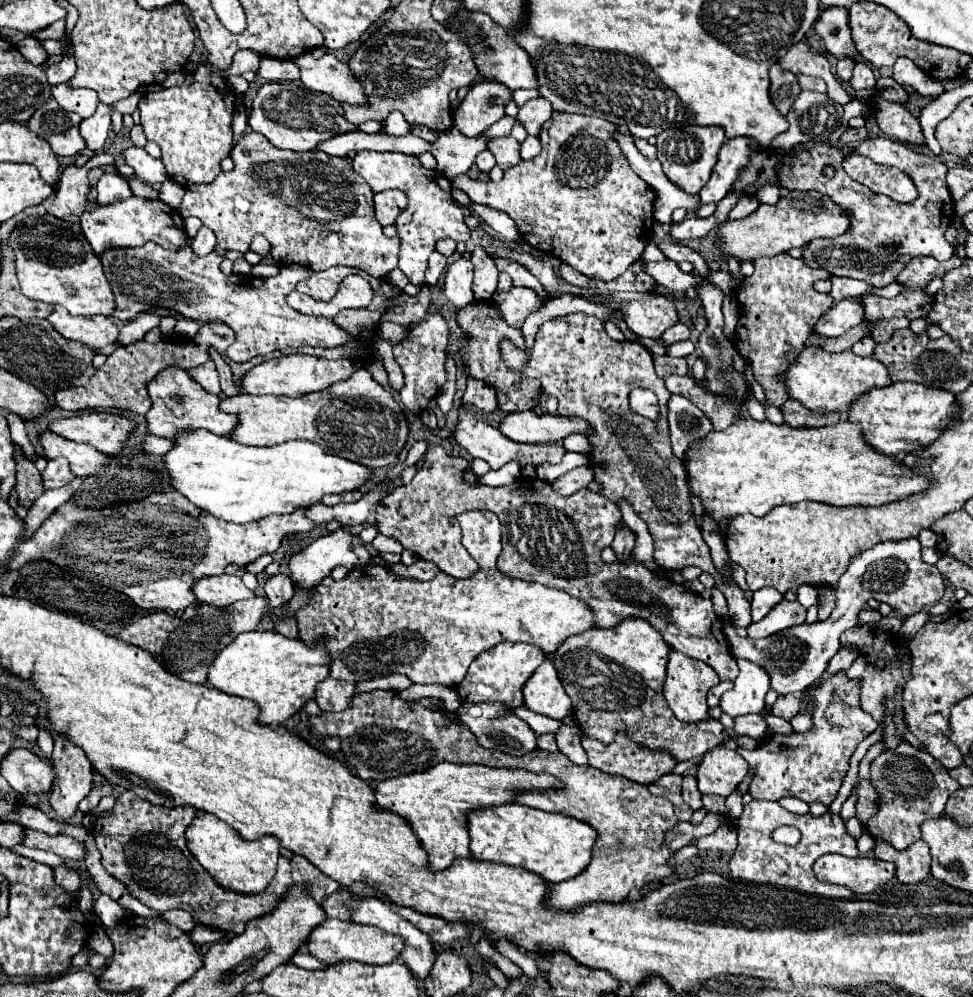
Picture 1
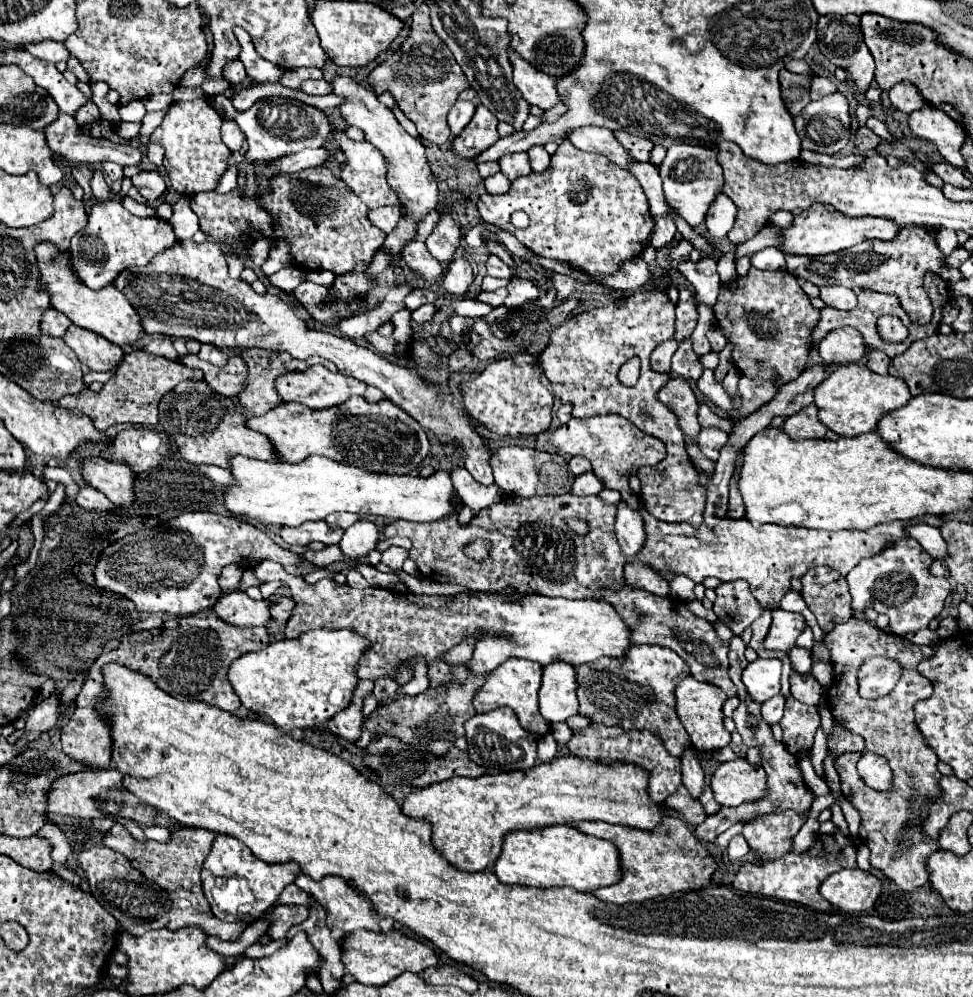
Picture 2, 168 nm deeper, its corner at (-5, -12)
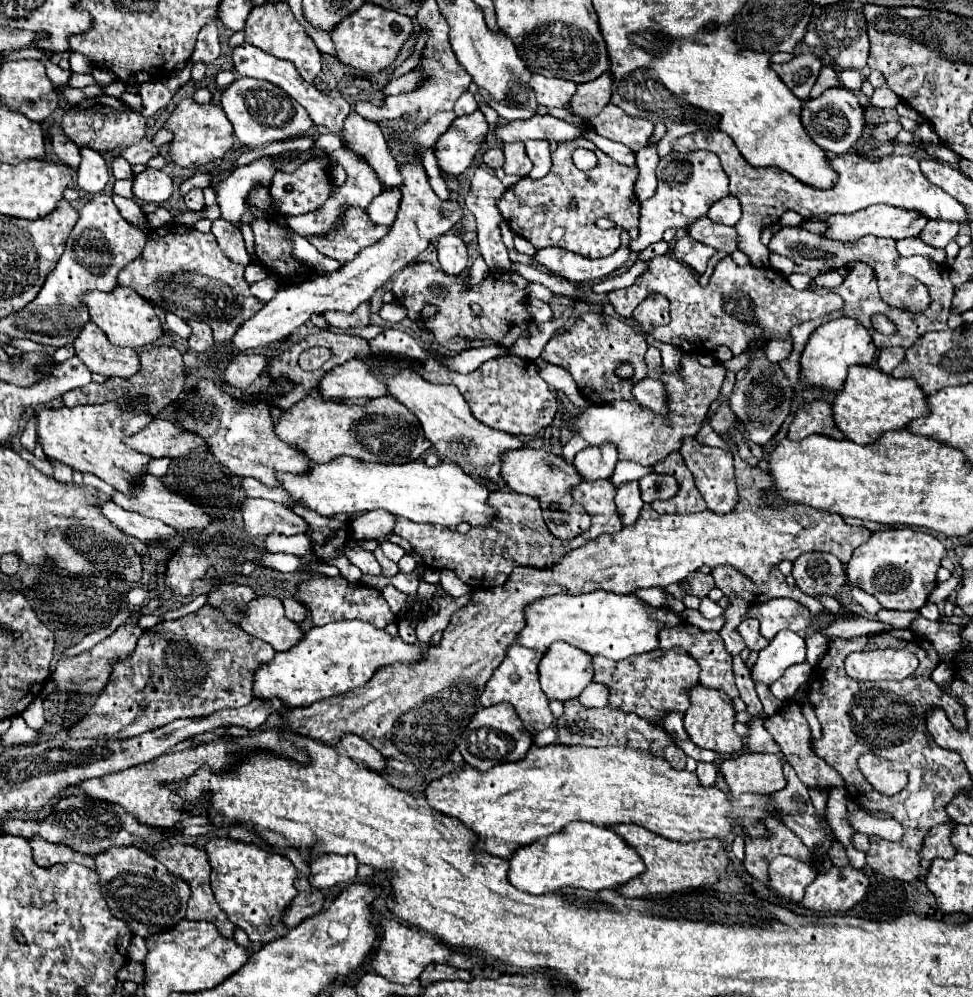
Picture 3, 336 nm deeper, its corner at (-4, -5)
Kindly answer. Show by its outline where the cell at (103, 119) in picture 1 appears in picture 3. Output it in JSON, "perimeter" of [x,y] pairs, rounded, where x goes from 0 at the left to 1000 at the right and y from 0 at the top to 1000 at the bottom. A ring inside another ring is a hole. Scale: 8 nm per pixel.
{"perimeter":[[[120,156],[118,160],[116,160],[116,177],[122,181],[122,179],[128,179],[128,181],[135,181],[139,175],[137,175],[137,169],[135,169],[135,164],[131,164],[128,162],[128,158],[124,158],[124,156]]]}

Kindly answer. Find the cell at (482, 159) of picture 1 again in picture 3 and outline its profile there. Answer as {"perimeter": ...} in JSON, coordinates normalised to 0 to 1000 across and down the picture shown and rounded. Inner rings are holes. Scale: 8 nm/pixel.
{"perimeter":[[[503,148],[498,154],[496,154],[496,162],[498,166],[503,166],[505,171],[509,169],[515,169],[517,166],[517,150],[515,148]]]}

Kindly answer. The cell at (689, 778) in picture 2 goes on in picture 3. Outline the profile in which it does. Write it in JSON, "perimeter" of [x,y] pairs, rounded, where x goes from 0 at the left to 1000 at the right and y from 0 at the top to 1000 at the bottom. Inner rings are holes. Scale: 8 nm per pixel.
{"perimeter":[[[692,712],[692,714],[686,714],[683,720],[681,720],[681,730],[692,738],[692,740],[698,740],[698,742],[706,742],[706,734],[702,730],[702,716]]]}

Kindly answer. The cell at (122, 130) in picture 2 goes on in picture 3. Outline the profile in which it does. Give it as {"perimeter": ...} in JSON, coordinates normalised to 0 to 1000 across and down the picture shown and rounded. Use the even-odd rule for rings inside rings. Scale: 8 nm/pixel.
{"perimeter":[[[149,82],[145,84],[145,90],[143,90],[145,98],[147,98],[147,116],[155,118],[161,110],[165,108],[172,108],[178,94],[170,88],[168,82]]]}

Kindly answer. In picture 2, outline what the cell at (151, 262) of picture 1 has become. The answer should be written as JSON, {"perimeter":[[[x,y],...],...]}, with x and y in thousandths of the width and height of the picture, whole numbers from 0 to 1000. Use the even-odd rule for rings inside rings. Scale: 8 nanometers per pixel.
{"perimeter":[[[197,240],[183,242],[181,248],[162,254],[150,266],[150,284],[148,274],[129,270],[123,274],[123,278],[119,278],[117,288],[129,294],[134,306],[144,318],[148,334],[169,334],[181,340],[201,340],[206,344],[236,350],[265,348],[282,354],[294,352],[302,360],[317,360],[319,356],[339,360],[349,374],[395,392],[403,404],[413,408],[434,428],[448,434],[452,444],[469,444],[469,448],[477,448],[479,456],[475,464],[485,478],[495,486],[508,484],[506,470],[502,466],[504,452],[497,448],[495,438],[475,414],[475,404],[465,398],[454,398],[448,388],[434,384],[425,370],[391,358],[376,346],[368,346],[349,336],[319,330],[304,316],[302,308],[286,296],[267,296],[253,282],[236,280],[232,254],[226,250],[226,246],[218,246],[218,242],[201,244]]]}

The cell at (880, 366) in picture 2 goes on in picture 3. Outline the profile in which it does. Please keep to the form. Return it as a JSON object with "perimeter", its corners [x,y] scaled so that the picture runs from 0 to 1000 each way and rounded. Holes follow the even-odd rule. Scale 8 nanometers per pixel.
{"perimeter":[[[912,349],[912,351],[905,351],[903,353],[903,359],[901,359],[901,367],[916,375],[920,371],[920,367],[924,367],[926,363],[930,361],[930,351],[928,349]]]}

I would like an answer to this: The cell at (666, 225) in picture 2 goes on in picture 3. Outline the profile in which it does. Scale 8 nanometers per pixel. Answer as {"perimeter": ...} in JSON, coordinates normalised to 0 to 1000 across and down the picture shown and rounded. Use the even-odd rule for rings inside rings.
{"perimeter":[[[688,152],[681,160],[675,164],[675,181],[677,187],[673,195],[659,203],[657,209],[657,237],[655,241],[649,241],[646,249],[649,253],[659,253],[671,243],[679,241],[681,231],[696,229],[702,231],[706,223],[712,223],[714,219],[720,219],[727,215],[731,205],[741,201],[749,195],[747,191],[747,175],[739,166],[739,158],[731,152],[710,152],[710,154],[694,154]]]}

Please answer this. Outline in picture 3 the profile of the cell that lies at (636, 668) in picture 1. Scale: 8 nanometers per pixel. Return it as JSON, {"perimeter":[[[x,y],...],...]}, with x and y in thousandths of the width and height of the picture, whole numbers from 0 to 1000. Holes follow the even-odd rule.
{"perimeter":[[[673,652],[673,656],[657,656],[657,660],[644,660],[644,662],[636,662],[636,664],[616,658],[616,660],[609,660],[609,670],[612,670],[609,684],[618,684],[618,686],[626,688],[626,692],[628,692],[626,708],[638,710],[642,714],[653,714],[671,726],[673,726],[673,718],[679,714],[686,714],[686,712],[704,714],[708,710],[708,694],[710,694],[710,690],[714,690],[718,686],[718,674],[720,674],[714,660],[710,660],[710,656],[706,656],[704,652],[686,652],[686,654]]]}

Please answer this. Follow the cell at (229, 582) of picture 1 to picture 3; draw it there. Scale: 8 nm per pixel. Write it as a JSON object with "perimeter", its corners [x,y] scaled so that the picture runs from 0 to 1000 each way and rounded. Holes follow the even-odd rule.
{"perimeter":[[[266,598],[254,610],[254,620],[248,630],[266,642],[272,642],[285,654],[299,652],[313,636],[307,626],[293,618],[289,602],[285,600]]]}

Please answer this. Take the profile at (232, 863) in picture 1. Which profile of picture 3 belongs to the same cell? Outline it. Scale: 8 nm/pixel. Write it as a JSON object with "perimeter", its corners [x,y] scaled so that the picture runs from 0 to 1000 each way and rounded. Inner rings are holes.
{"perimeter":[[[217,841],[213,847],[217,865],[217,893],[233,921],[252,933],[262,949],[272,949],[295,937],[291,917],[305,899],[301,889],[305,881],[303,869],[287,855],[276,855],[270,849],[256,849],[237,841]]]}

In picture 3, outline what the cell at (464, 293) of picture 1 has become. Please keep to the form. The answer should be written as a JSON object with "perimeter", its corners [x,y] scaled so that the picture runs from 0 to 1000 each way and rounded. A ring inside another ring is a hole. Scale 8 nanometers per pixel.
{"perimeter":[[[455,235],[449,243],[449,257],[455,273],[472,277],[480,267],[480,249],[478,243],[468,235]]]}

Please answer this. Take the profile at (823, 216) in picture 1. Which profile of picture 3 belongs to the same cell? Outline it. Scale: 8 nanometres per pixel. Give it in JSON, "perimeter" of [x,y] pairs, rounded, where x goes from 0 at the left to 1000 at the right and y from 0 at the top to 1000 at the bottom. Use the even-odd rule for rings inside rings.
{"perimeter":[[[903,205],[903,207],[893,207],[891,211],[883,211],[879,215],[858,215],[850,221],[852,231],[848,233],[850,239],[862,241],[862,243],[881,243],[883,239],[895,235],[895,237],[903,237],[903,239],[918,239],[918,241],[926,241],[926,239],[938,239],[942,237],[951,225],[953,225],[953,217],[945,215],[942,211],[928,211],[928,209],[918,209],[912,205]]]}

